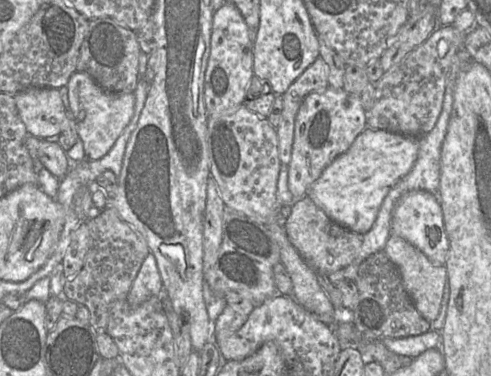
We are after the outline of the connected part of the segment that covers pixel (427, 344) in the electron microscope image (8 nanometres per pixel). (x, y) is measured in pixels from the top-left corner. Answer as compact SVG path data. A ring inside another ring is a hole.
M446 279L445 299L441 303L440 312L438 317L430 322L431 329L421 335L415 335L405 338L384 338L381 343L393 353L399 356L407 356L409 358L416 358L426 350L431 348L439 348L440 345L440 332L443 329L447 307L450 297L450 287Z

